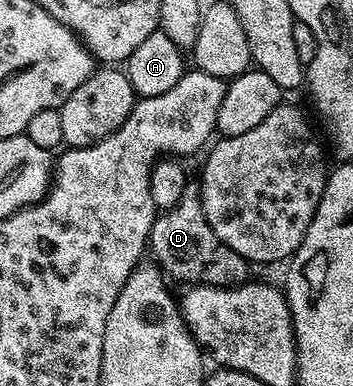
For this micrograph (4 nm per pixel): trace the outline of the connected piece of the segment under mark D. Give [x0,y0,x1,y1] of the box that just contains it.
[148,187,250,289]

